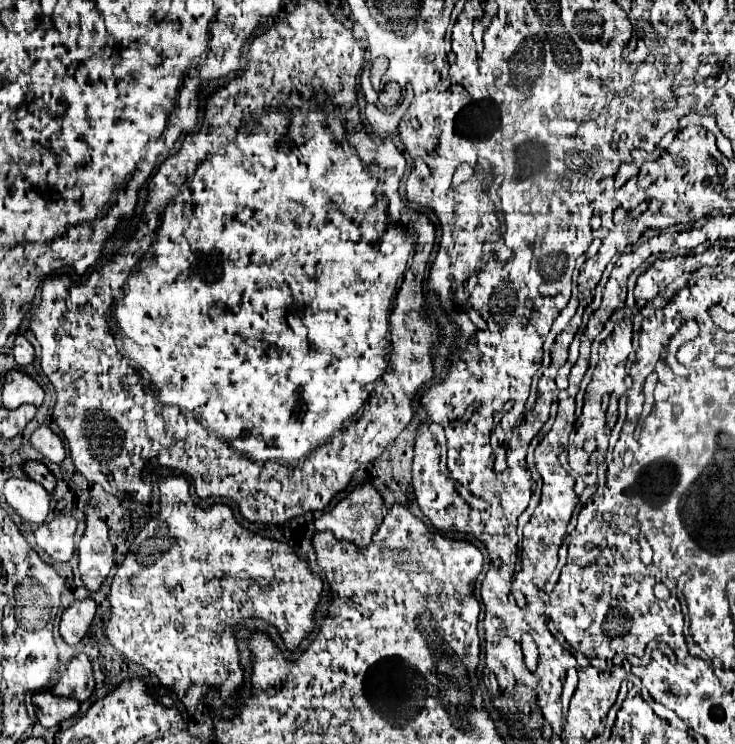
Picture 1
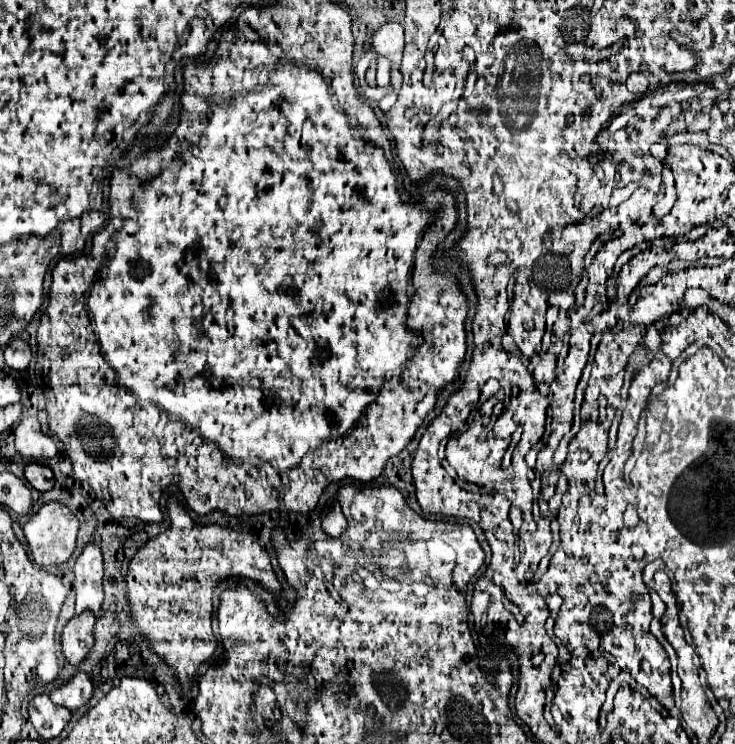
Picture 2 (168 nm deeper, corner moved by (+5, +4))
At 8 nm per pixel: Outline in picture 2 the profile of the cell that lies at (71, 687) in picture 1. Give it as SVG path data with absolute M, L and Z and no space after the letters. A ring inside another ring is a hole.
M78 672L64 686L50 692L50 700L68 710L78 710L92 698L92 680L86 672Z

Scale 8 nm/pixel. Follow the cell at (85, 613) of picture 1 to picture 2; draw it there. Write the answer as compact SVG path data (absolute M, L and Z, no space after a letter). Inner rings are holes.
M84 610L84 614L72 616L68 620L68 624L64 626L60 640L62 640L62 652L70 664L78 666L78 662L92 648L92 644L94 644L94 622L96 622L96 616L92 614L92 610Z

